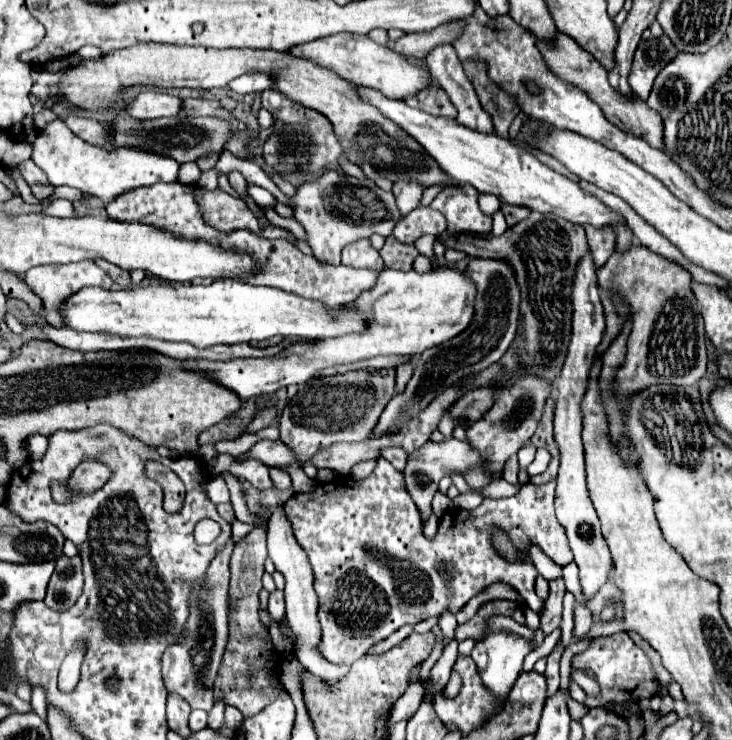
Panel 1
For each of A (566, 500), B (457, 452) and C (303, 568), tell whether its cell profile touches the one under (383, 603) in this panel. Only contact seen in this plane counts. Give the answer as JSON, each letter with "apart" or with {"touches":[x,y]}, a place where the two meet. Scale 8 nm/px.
{"A":{"touches":[559,522]},"B":{"touches":[411,498]},"C":{"touches":[313,589]}}

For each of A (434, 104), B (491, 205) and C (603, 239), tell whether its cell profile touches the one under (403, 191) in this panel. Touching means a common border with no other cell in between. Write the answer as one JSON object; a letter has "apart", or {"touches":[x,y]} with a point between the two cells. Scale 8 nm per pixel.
{"A":"apart","B":"apart","C":"apart"}

